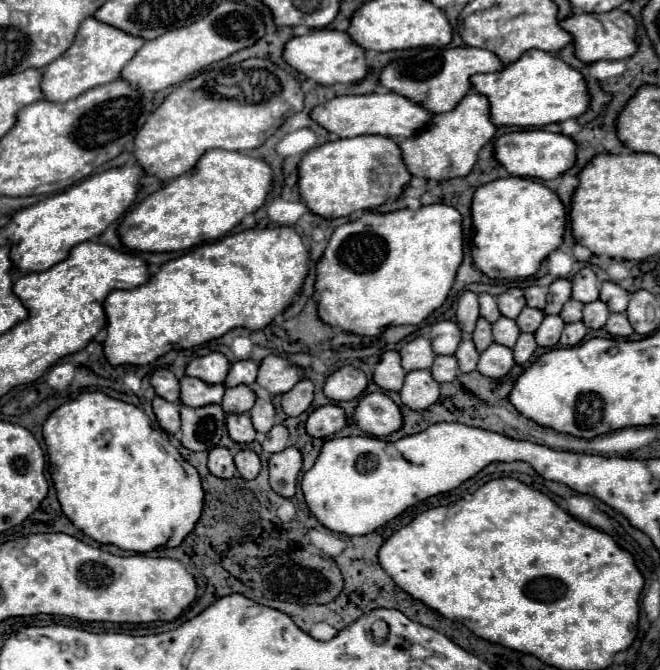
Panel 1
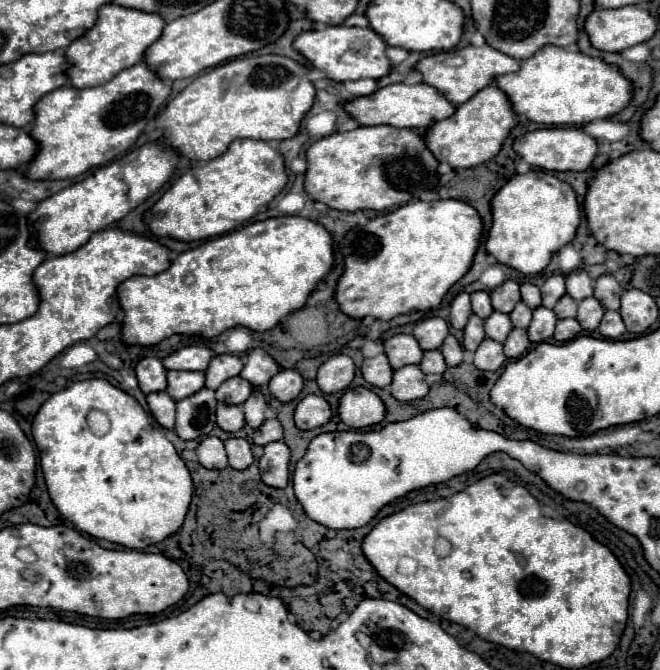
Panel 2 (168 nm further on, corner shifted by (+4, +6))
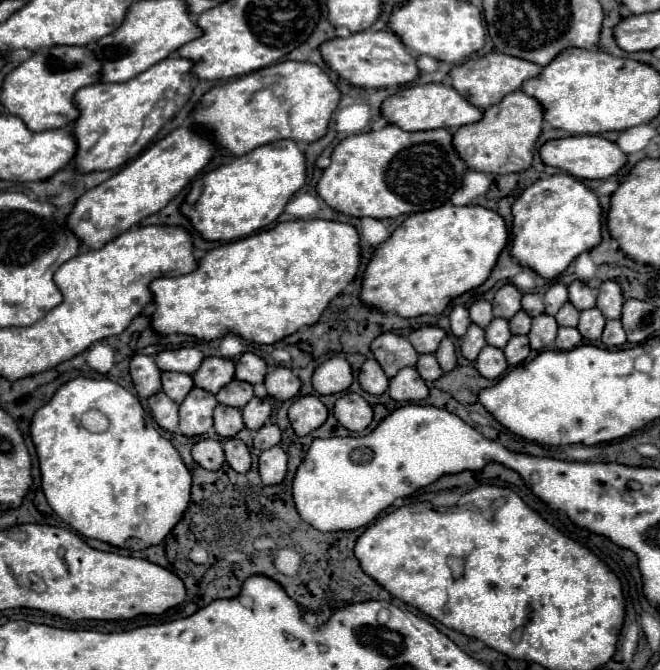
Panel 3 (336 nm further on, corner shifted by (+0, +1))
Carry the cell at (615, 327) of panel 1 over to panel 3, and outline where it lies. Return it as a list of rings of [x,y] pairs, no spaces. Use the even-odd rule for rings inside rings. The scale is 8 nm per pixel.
[[[607,321],[605,329],[603,329],[603,335],[601,335],[601,341],[603,341],[607,347],[623,345],[623,343],[627,341],[625,331],[623,331],[623,325],[621,325],[619,321]]]

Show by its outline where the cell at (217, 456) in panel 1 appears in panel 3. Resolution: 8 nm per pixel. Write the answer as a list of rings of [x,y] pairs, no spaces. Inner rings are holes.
[[[201,439],[199,443],[195,443],[191,455],[207,471],[219,471],[225,463],[223,445],[215,439]]]

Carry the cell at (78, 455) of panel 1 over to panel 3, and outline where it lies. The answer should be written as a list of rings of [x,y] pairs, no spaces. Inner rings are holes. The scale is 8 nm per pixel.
[[[77,377],[67,381],[53,399],[43,405],[31,421],[31,439],[37,449],[43,475],[43,493],[53,511],[71,525],[79,535],[105,541],[113,547],[143,551],[159,545],[171,529],[181,521],[191,495],[191,473],[181,455],[153,425],[139,399],[109,379]],[[89,409],[99,409],[109,417],[109,431],[89,433],[81,425],[81,417]]]

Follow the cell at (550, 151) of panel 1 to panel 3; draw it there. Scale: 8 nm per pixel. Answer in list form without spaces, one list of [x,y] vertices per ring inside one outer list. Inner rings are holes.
[[[573,135],[563,139],[551,139],[541,145],[539,155],[545,165],[559,167],[577,179],[607,179],[627,163],[627,155],[615,143],[603,139],[601,135]]]

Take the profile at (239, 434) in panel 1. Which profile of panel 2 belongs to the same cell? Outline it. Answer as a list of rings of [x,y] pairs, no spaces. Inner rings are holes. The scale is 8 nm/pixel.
[[[225,402],[217,404],[217,426],[225,432],[237,432],[245,426],[241,406],[231,406]]]

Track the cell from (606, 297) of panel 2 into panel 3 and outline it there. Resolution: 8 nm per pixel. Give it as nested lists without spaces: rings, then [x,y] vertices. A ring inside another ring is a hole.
[[[603,281],[597,295],[597,307],[607,319],[619,319],[623,307],[623,293],[615,281]]]

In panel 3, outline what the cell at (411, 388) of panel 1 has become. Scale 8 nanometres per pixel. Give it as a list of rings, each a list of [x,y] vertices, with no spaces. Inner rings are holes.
[[[405,367],[389,381],[389,395],[393,401],[401,403],[423,401],[429,395],[429,387],[415,367]]]

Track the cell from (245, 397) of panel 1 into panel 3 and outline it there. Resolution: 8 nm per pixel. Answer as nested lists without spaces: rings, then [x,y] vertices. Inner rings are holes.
[[[233,379],[233,383],[225,385],[217,393],[219,403],[229,405],[229,407],[237,407],[237,409],[243,409],[251,399],[253,399],[253,387],[245,381],[239,381],[239,379]]]

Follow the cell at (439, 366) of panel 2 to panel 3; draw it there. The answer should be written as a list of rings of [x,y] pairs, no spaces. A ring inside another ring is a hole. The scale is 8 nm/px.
[[[419,355],[419,361],[417,361],[415,369],[419,371],[419,375],[425,381],[437,381],[443,375],[443,371],[441,371],[435,355]]]

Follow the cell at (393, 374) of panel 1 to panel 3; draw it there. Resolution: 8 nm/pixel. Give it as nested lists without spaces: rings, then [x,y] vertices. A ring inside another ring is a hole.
[[[367,359],[363,363],[363,367],[359,371],[359,383],[361,383],[363,391],[373,393],[373,395],[381,395],[389,387],[389,379],[375,359]]]

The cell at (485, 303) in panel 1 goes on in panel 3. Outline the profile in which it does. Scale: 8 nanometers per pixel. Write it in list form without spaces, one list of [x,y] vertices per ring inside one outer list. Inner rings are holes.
[[[475,301],[471,307],[469,307],[469,313],[471,313],[471,321],[477,323],[479,327],[487,327],[493,319],[493,309],[491,309],[491,303],[489,301]]]

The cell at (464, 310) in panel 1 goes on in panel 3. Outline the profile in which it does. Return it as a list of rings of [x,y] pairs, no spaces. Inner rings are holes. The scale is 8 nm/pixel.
[[[455,305],[453,311],[451,311],[451,315],[449,315],[449,319],[451,319],[451,331],[453,331],[453,335],[455,337],[463,337],[465,331],[467,331],[467,327],[471,325],[469,309],[465,305]]]

